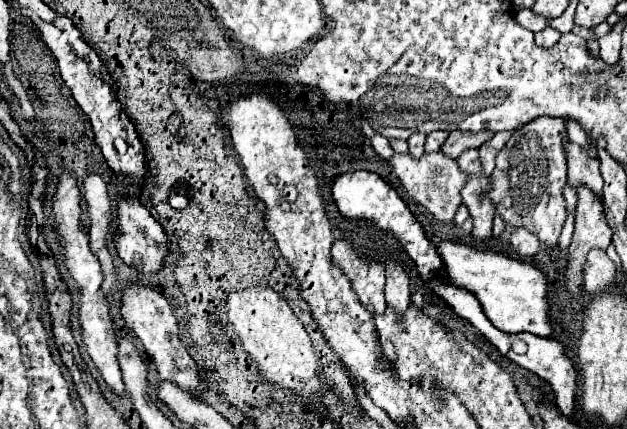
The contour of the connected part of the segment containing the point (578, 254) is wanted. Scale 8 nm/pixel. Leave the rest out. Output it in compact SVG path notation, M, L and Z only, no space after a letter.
M587 187L577 189L577 197L575 233L569 245L569 265L565 271L565 291L573 299L577 299L583 289L583 265L589 249L605 251L611 243L611 229L605 221L601 199Z

